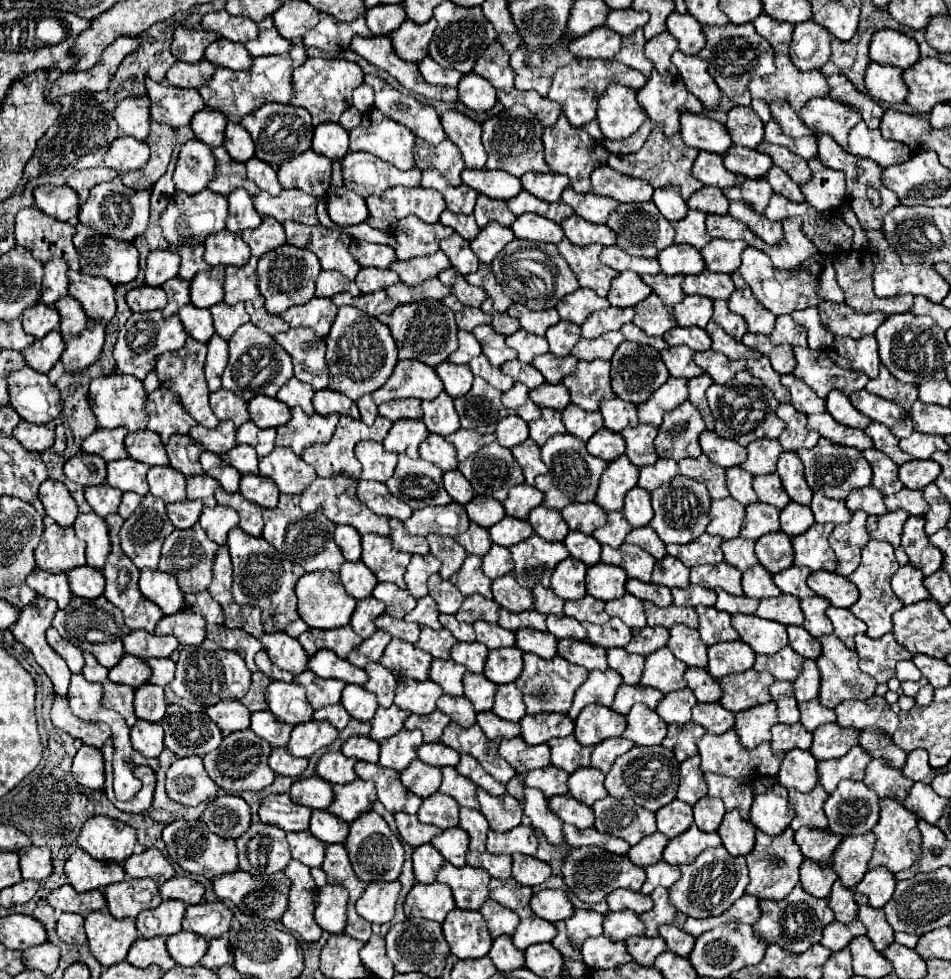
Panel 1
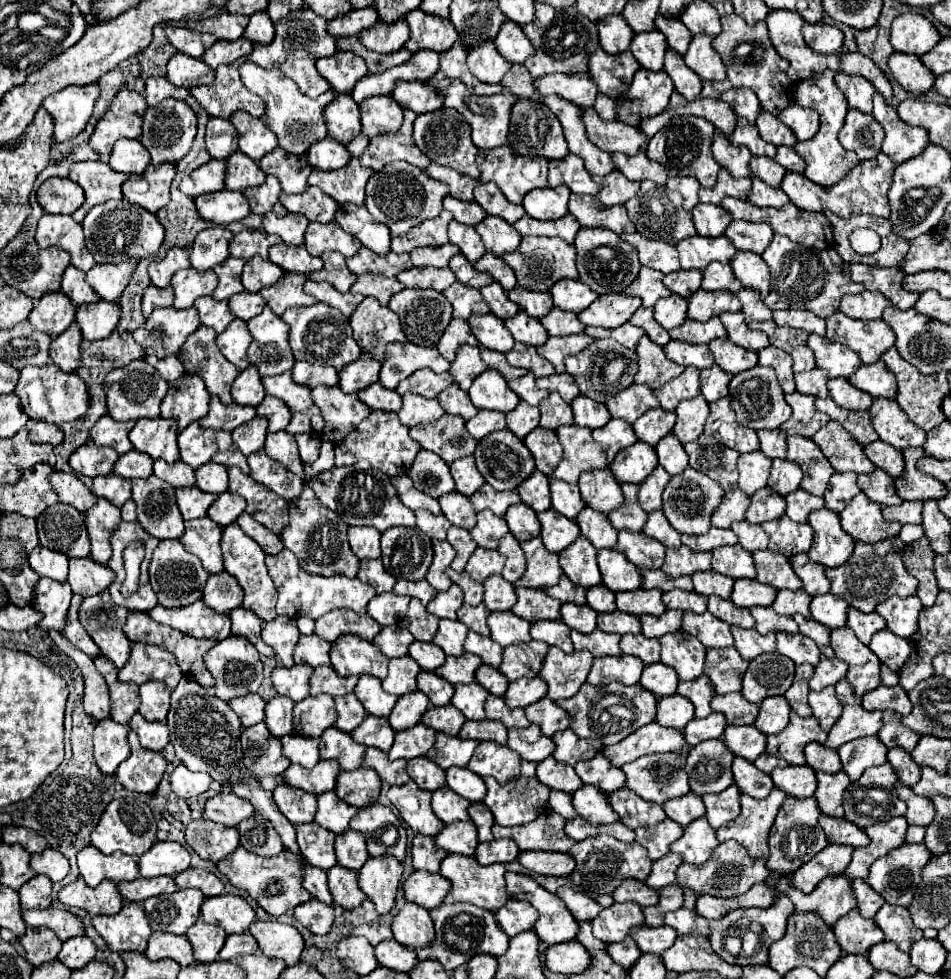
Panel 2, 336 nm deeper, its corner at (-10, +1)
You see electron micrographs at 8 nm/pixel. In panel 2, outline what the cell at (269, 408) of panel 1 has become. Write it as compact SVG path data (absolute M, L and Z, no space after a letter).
M290 372L280 376L262 378L266 394L280 398L292 410L292 422L286 426L288 434L302 434L302 432L320 432L324 422L320 410L310 398L310 388L298 386L292 380Z

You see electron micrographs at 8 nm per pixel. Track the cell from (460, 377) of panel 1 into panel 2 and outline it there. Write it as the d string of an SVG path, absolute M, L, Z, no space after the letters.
M462 344L458 348L458 354L456 354L456 360L450 364L450 374L452 374L452 380L462 388L462 390L468 390L472 380L486 372L488 366L484 366L482 358L480 358L480 348L478 346L468 346L468 344Z

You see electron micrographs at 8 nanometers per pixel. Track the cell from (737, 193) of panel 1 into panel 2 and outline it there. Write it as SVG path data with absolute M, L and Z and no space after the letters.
M754 156L750 162L750 178L760 178L772 188L780 186L784 174L786 174L786 170L778 162L774 162L772 158Z

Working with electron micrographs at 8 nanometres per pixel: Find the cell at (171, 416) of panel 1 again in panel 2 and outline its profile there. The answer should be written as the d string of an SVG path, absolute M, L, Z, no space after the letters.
M186 374L170 382L168 392L162 400L162 418L174 418L178 422L178 432L182 432L190 422L198 422L208 414L210 394L204 380L196 374Z

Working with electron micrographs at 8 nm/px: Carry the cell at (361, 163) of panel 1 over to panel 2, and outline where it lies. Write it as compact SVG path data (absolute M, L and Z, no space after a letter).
M406 110L400 132L372 138L368 148L360 156L360 164L378 172L390 162L404 160L404 162L418 166L420 170L426 170L426 166L430 164L430 158L412 140L412 122L414 120L416 120L416 114L412 110Z

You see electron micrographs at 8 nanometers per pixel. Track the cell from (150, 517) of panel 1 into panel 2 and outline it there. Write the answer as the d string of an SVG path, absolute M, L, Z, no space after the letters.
M150 476L132 480L132 500L138 506L138 522L158 540L178 540L184 534L184 520L176 506L174 486Z

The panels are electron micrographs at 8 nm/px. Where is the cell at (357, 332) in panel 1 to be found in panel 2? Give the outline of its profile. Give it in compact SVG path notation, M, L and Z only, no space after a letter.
M364 298L350 316L350 326L362 352L378 362L384 362L386 346L390 342L406 342L398 316L390 308L380 306L376 298Z

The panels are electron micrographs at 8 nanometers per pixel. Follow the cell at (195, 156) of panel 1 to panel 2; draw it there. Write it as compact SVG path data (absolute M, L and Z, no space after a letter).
M210 160L198 166L192 174L188 174L180 182L180 190L192 198L200 194L224 190L224 168L226 168L224 160Z

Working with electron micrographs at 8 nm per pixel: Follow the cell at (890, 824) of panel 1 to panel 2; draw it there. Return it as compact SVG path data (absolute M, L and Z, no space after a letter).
M896 784L896 792L898 792L898 798L906 802L908 806L908 812L906 812L906 820L908 824L918 824L918 826L928 826L932 824L932 818L934 818L934 806L928 798L922 798L922 796L916 796L908 786L904 784Z

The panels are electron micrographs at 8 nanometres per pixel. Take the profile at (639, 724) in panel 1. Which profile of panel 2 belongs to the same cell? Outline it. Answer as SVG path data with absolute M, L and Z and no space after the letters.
M680 694L658 698L656 710L656 722L674 730L684 730L684 726L694 718L692 702Z

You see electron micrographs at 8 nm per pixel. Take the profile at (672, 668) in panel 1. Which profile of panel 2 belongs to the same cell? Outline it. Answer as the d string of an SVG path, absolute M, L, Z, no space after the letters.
M678 630L660 638L662 664L674 668L680 680L696 680L704 668L706 648L692 634Z

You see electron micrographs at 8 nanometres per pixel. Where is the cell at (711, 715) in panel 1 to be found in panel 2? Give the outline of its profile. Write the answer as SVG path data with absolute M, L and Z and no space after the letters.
M724 694L724 696L714 696L712 700L712 710L720 712L726 716L728 724L754 724L758 716L758 704L752 704L744 700L740 694Z

